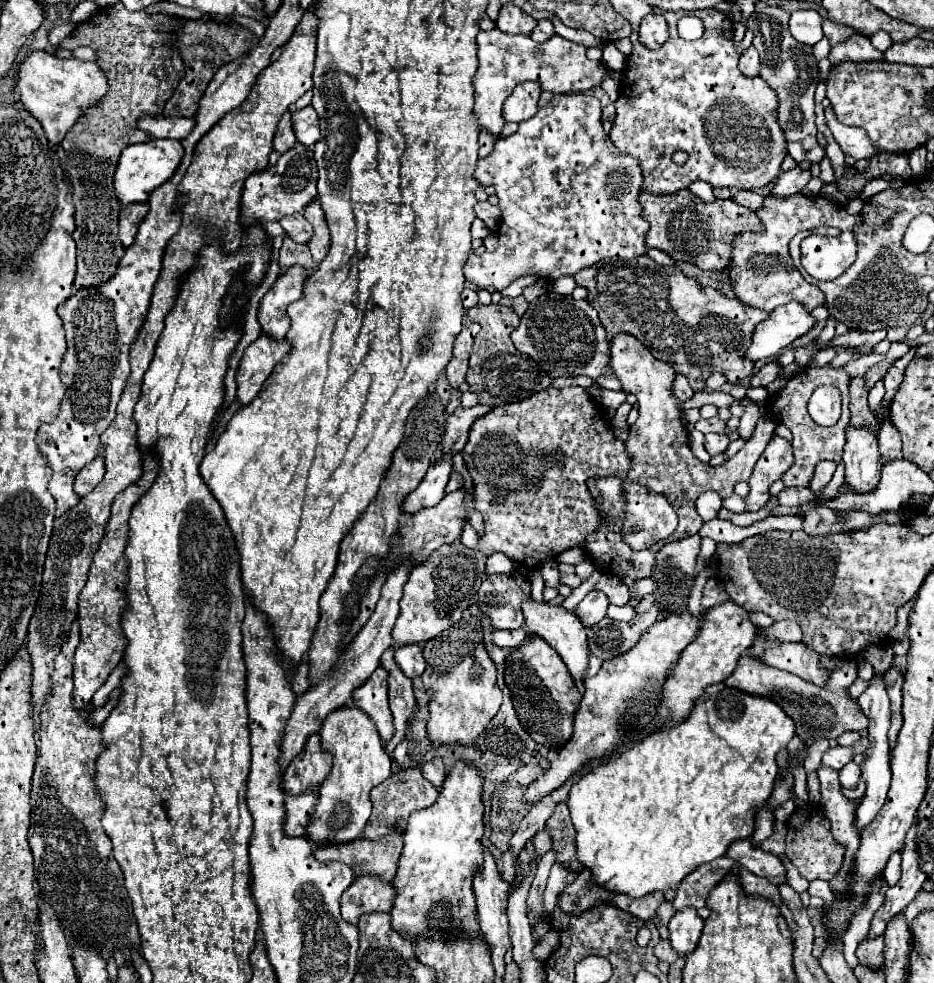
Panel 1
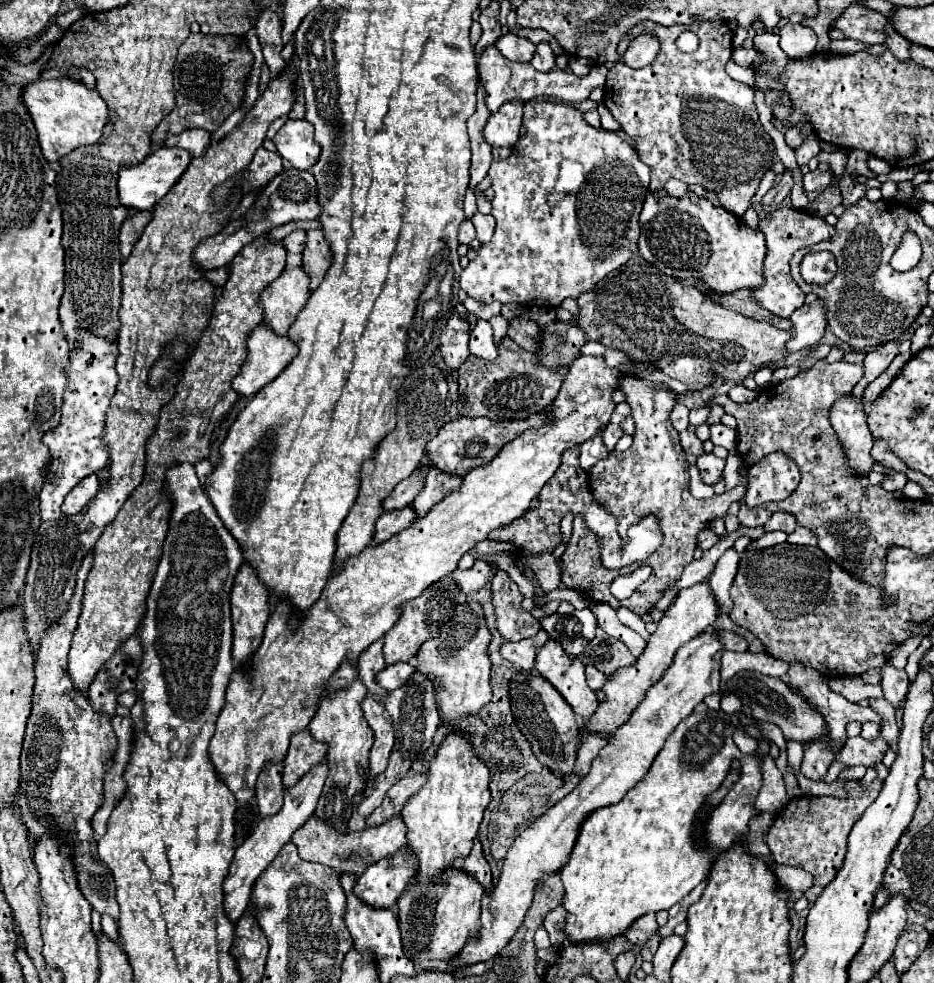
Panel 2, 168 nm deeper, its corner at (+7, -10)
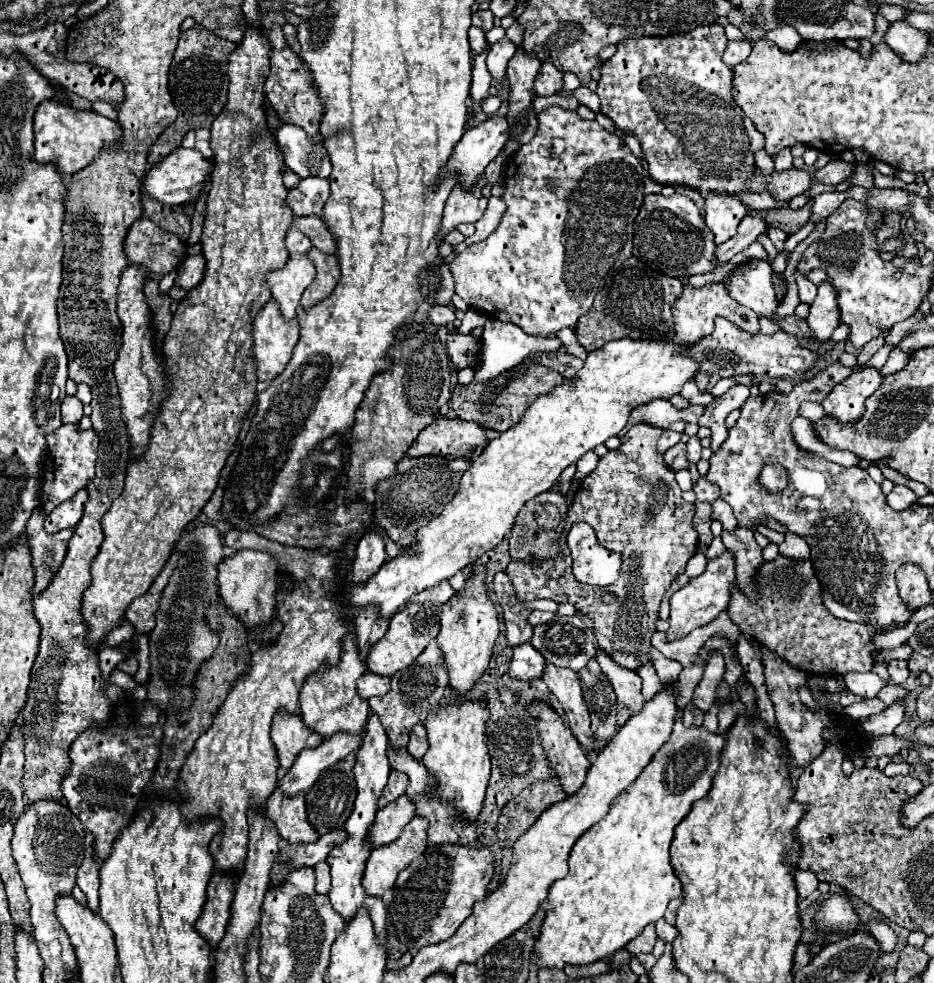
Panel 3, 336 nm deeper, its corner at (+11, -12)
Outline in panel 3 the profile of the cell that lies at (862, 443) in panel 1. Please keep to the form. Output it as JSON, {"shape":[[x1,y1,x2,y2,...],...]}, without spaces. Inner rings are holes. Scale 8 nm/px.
{"shape":[[875,368,853,372,823,400,823,408,839,424,855,424,865,414,865,400,879,388,881,374]]}

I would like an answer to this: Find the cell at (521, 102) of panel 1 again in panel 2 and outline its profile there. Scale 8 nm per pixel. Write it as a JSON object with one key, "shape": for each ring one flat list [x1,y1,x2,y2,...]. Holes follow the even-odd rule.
{"shape":[[505,102,495,114,489,116,483,126,483,138,489,146,515,146,519,140,519,128,523,118,523,102]]}

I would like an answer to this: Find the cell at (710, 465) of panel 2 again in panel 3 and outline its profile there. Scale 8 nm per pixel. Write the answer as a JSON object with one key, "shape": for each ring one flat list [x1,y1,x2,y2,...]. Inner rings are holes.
{"shape":[[705,474,699,476,699,480,693,486,693,492,697,494,697,500,705,500,705,502,713,502,715,498,719,498,717,484,713,484,711,480,707,480]]}

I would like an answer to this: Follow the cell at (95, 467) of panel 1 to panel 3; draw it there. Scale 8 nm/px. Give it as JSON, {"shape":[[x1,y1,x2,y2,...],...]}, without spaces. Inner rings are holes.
{"shape":[[81,488,71,500,67,500,65,504,59,504,47,518,45,518,45,528,47,532,57,532,63,528,75,528,77,522,83,516,83,508,87,502,89,494,87,488]]}

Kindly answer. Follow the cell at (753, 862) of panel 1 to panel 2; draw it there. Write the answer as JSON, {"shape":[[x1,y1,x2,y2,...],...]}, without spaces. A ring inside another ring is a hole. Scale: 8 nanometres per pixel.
{"shape":[[771,862,773,872,777,874,779,884,791,892,791,902,803,898,803,894,813,886,813,876,801,868,793,868,793,866,781,866]]}

